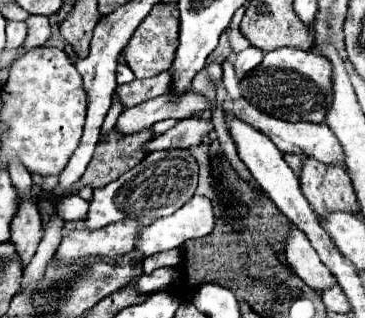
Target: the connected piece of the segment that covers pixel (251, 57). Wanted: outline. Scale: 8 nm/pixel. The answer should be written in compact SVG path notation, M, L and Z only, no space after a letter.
M248 47L248 49L240 51L232 61L234 61L234 67L236 67L236 69L250 71L250 69L254 69L256 65L260 65L262 59L264 59L264 51L256 49L256 47Z

